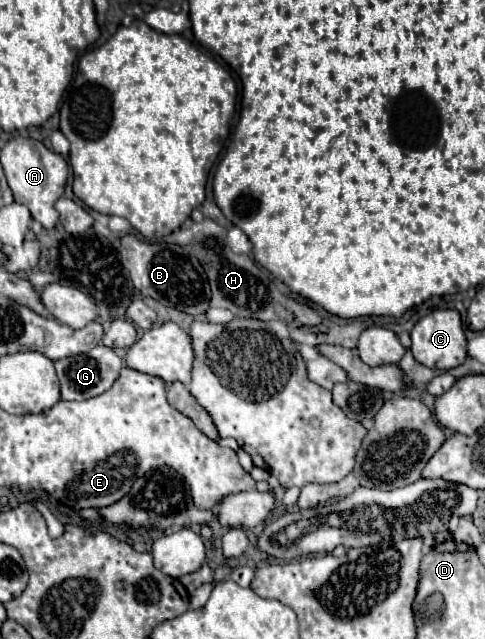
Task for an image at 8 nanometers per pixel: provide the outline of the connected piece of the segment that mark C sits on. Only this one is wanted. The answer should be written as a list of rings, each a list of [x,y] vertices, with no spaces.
[[[435,309],[421,317],[411,331],[411,353],[429,369],[451,369],[461,365],[467,357],[467,339],[463,333],[461,315],[451,309]]]

